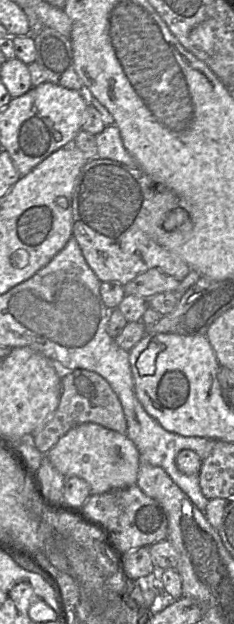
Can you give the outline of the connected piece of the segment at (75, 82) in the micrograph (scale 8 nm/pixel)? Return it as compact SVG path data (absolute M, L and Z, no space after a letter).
M45 26L41 33L34 37L34 41L36 47L36 62L45 72L47 81L71 90L84 92L84 85L74 68L70 38L63 36L55 29Z

